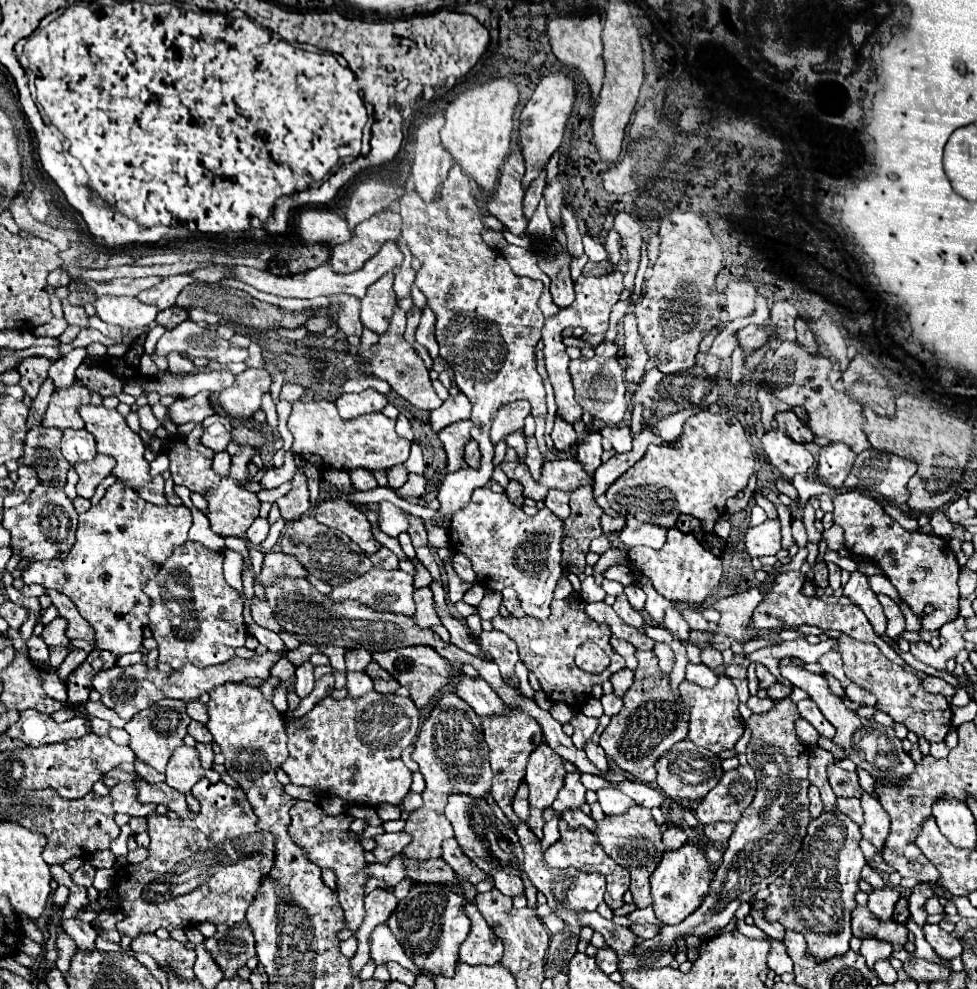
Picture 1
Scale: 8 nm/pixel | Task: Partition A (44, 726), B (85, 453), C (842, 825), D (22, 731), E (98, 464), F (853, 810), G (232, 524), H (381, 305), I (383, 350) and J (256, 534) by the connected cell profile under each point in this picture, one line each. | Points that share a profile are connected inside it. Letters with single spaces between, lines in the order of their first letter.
A D
B
C
E
F
G
H
I
J

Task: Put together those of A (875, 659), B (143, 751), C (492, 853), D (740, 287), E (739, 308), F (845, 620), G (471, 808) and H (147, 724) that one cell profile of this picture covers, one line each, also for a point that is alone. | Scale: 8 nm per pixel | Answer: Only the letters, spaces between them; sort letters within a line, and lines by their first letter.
A
B H
C G
D E
F

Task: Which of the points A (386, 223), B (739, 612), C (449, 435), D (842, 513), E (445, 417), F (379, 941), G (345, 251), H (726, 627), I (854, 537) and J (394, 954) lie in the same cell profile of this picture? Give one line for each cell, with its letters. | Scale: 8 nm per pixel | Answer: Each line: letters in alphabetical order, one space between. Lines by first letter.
A G
B H
C
D I
E
F J

